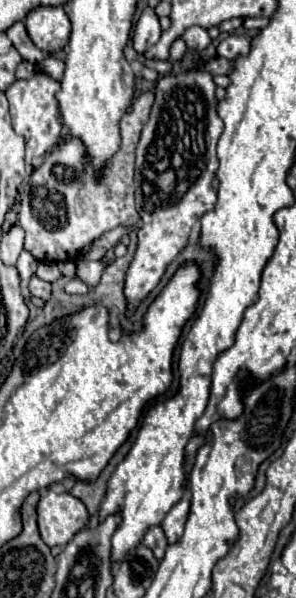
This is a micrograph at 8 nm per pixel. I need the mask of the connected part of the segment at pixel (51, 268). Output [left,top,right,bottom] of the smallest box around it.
[36,261,60,283]

